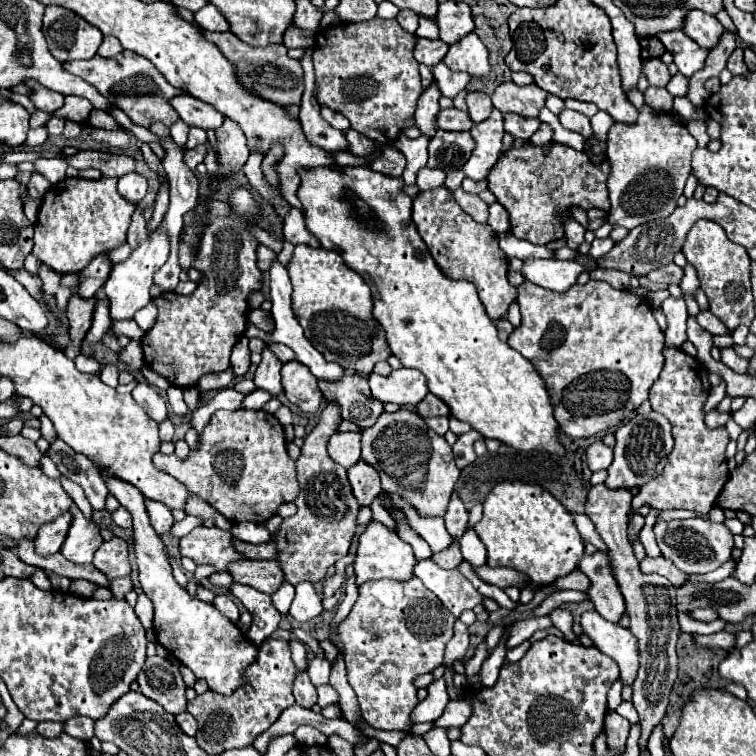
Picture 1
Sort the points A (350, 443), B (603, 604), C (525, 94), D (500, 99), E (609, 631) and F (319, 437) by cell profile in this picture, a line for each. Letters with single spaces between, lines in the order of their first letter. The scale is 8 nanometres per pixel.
A
B
C D
E
F

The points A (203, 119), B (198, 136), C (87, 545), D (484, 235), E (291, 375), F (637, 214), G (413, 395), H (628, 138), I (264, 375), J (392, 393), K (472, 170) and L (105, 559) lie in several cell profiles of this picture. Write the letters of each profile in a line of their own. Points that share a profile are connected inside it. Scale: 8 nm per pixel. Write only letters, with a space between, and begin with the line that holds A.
A
B
C
D
E
F H
G J
I
K
L

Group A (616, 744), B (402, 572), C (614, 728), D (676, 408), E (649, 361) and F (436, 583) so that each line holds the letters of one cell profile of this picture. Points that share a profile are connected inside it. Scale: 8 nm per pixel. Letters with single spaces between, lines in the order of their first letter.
A C
B
D
E
F

